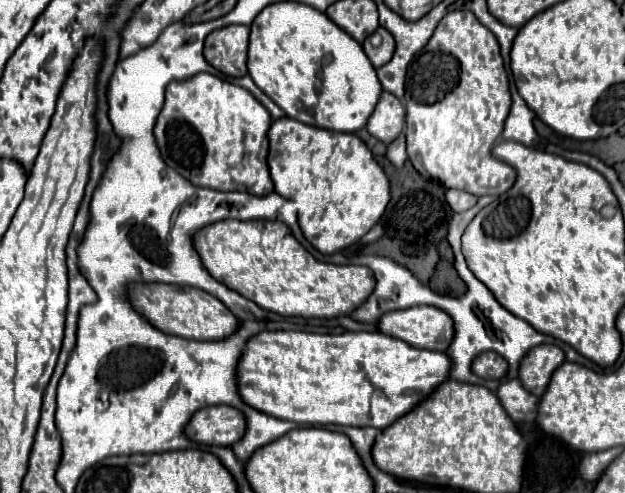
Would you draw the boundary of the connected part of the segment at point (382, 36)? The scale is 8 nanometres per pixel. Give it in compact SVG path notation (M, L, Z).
M377 28L377 30L364 40L364 52L370 58L374 68L384 66L386 62L390 62L392 54L394 54L394 38L386 28Z

